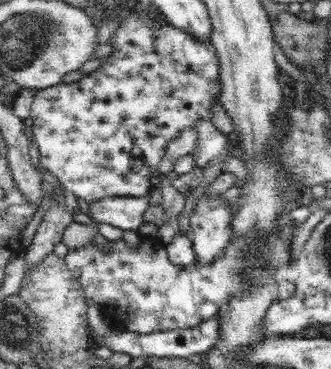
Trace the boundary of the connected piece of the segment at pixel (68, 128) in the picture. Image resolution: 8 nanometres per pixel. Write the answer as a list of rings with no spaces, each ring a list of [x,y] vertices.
[[[128,16],[116,30],[111,41],[115,43],[114,52],[100,69],[90,73],[84,79],[76,81],[76,83],[60,83],[56,86],[48,86],[39,90],[35,93],[29,113],[29,116],[33,118],[33,136],[39,146],[40,163],[58,178],[64,189],[71,190],[76,196],[83,198],[87,202],[114,196],[148,198],[153,188],[149,182],[151,174],[158,167],[158,163],[166,149],[166,145],[170,143],[170,139],[174,139],[184,127],[188,127],[188,124],[194,125],[196,119],[207,119],[210,116],[210,110],[208,110],[210,101],[218,93],[221,93],[220,82],[218,82],[218,61],[216,61],[215,47],[212,42],[202,43],[195,41],[195,39],[187,37],[184,31],[180,31],[171,25],[156,31],[151,27],[147,27],[137,16],[135,18]]]

